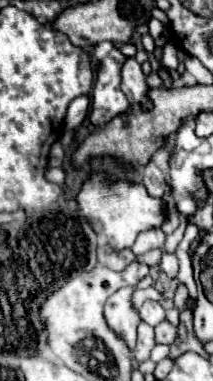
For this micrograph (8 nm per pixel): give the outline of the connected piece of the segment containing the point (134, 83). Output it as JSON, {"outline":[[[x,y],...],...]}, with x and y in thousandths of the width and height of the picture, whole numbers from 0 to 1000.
{"outline":[[[596,150],[568,176],[568,239],[596,249],[606,270],[700,276],[681,197],[662,186],[662,171],[634,160],[634,150]]]}

